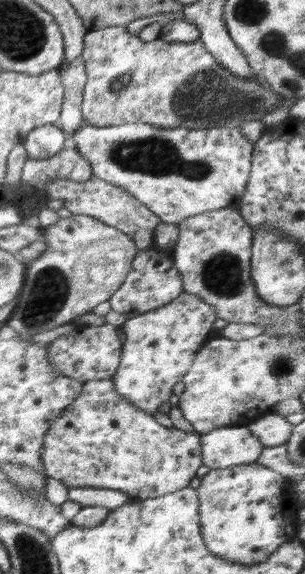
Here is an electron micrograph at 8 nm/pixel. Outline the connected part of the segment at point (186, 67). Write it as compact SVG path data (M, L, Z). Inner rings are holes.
M111 26L87 31L81 55L87 74L81 111L83 120L92 126L120 126L130 122L143 122L160 128L182 127L188 130L241 127L245 122L262 121L267 112L283 99L266 87L265 83L233 75L204 48L199 38L186 43L168 42L159 37L143 42L138 35L130 34L125 26Z

